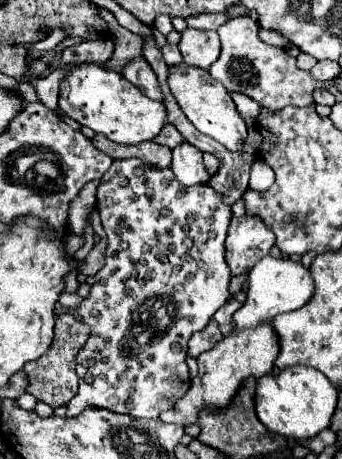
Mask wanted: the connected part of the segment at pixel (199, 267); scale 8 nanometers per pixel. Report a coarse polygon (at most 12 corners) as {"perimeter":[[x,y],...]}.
{"perimeter":[[113,161],[67,417],[157,419],[229,301],[231,207]]}

